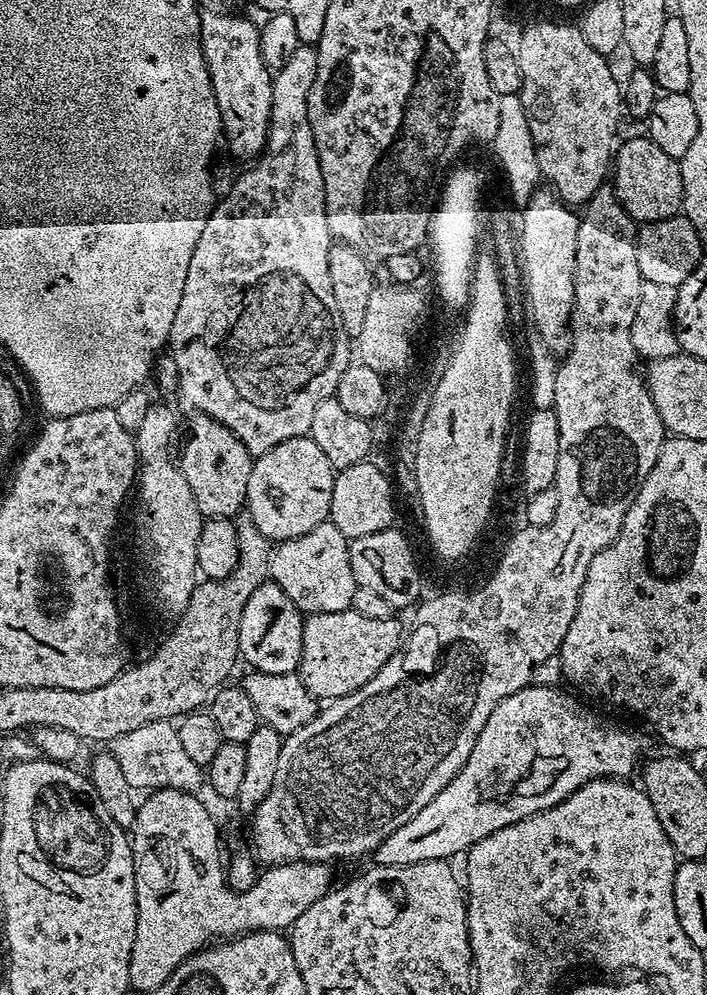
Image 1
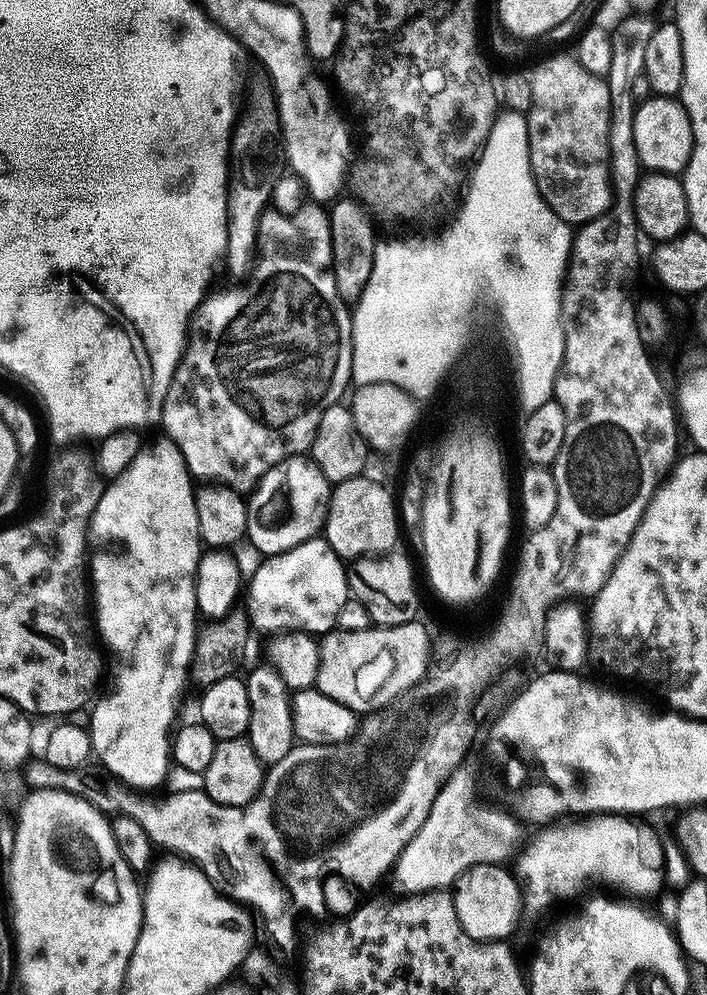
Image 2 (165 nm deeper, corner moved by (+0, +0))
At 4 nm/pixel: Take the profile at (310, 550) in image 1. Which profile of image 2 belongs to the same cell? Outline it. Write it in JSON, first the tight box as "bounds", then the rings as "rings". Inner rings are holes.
{"bounds":[246,540,348,634],"rings":[[[307,540],[277,556],[261,559],[252,581],[247,581],[248,605],[246,611],[251,627],[267,634],[295,630],[309,634],[327,634],[336,628],[338,610],[346,606],[348,569],[327,540]]]}

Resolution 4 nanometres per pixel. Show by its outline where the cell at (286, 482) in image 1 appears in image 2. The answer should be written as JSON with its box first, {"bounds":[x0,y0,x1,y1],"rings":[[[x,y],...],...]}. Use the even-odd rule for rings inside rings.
{"bounds":[246,455,333,557],"rings":[[[307,455],[302,456],[291,456],[290,458],[286,458],[282,462],[278,462],[275,464],[272,469],[267,472],[263,478],[256,484],[255,488],[252,489],[250,495],[247,497],[246,503],[248,505],[248,530],[246,533],[247,543],[252,543],[254,547],[257,548],[258,551],[264,552],[265,557],[277,556],[280,552],[285,552],[286,550],[290,550],[294,546],[298,546],[302,542],[306,542],[307,540],[317,539],[321,535],[322,529],[324,527],[324,519],[328,517],[328,499],[332,497],[332,489],[333,485],[329,484],[326,477],[322,474],[322,470],[318,470],[318,466],[314,463],[311,458]]]}

